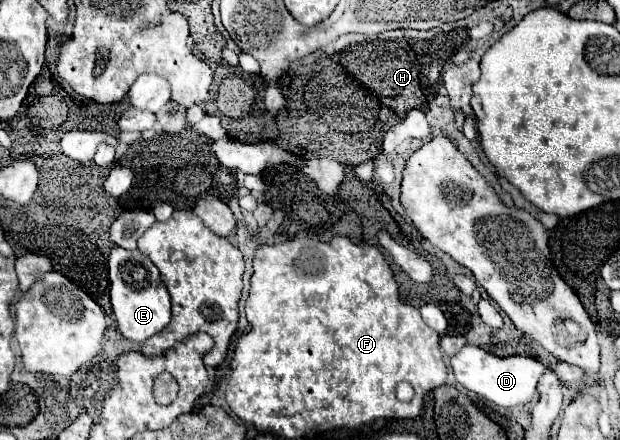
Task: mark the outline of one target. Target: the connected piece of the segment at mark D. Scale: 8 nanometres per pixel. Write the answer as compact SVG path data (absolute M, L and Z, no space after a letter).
M465 346L459 354L451 358L451 366L457 374L461 374L461 386L503 408L531 402L531 398L537 394L537 380L541 376L541 362L535 358L521 354L501 358L477 346Z

